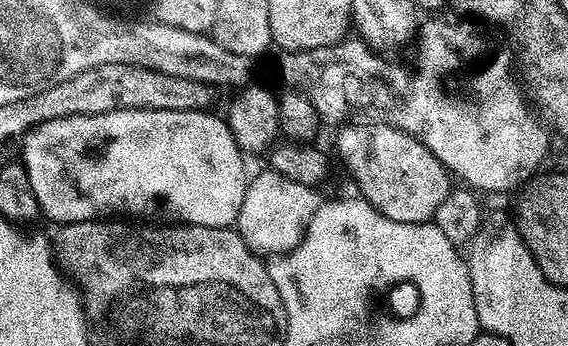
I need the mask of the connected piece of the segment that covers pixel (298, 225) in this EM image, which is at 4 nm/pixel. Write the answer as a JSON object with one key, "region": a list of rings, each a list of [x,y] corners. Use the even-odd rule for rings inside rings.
{"region":[[[273,171],[265,172],[249,178],[244,203],[240,203],[236,228],[253,253],[287,255],[302,244],[306,229],[318,212],[320,198],[313,193],[310,185],[292,183],[292,179]]]}

